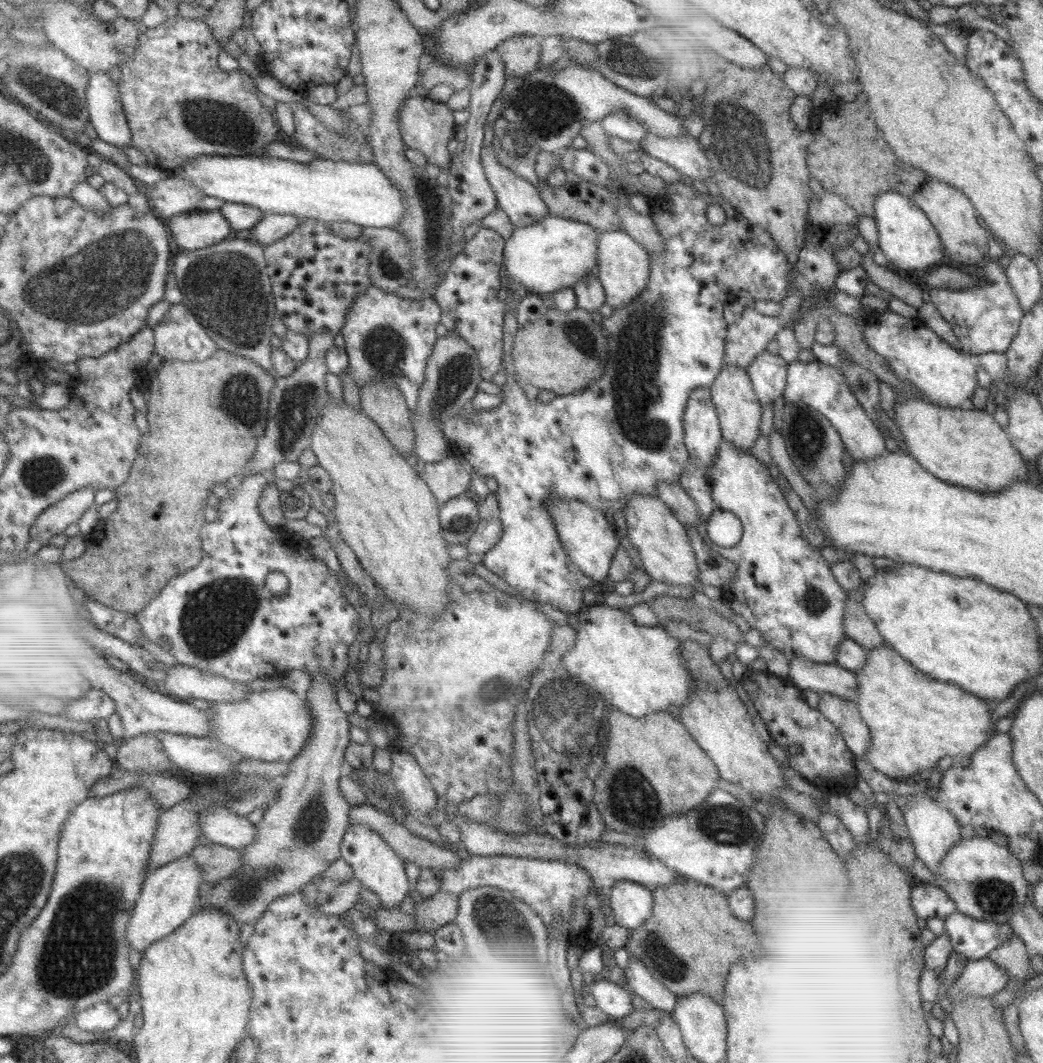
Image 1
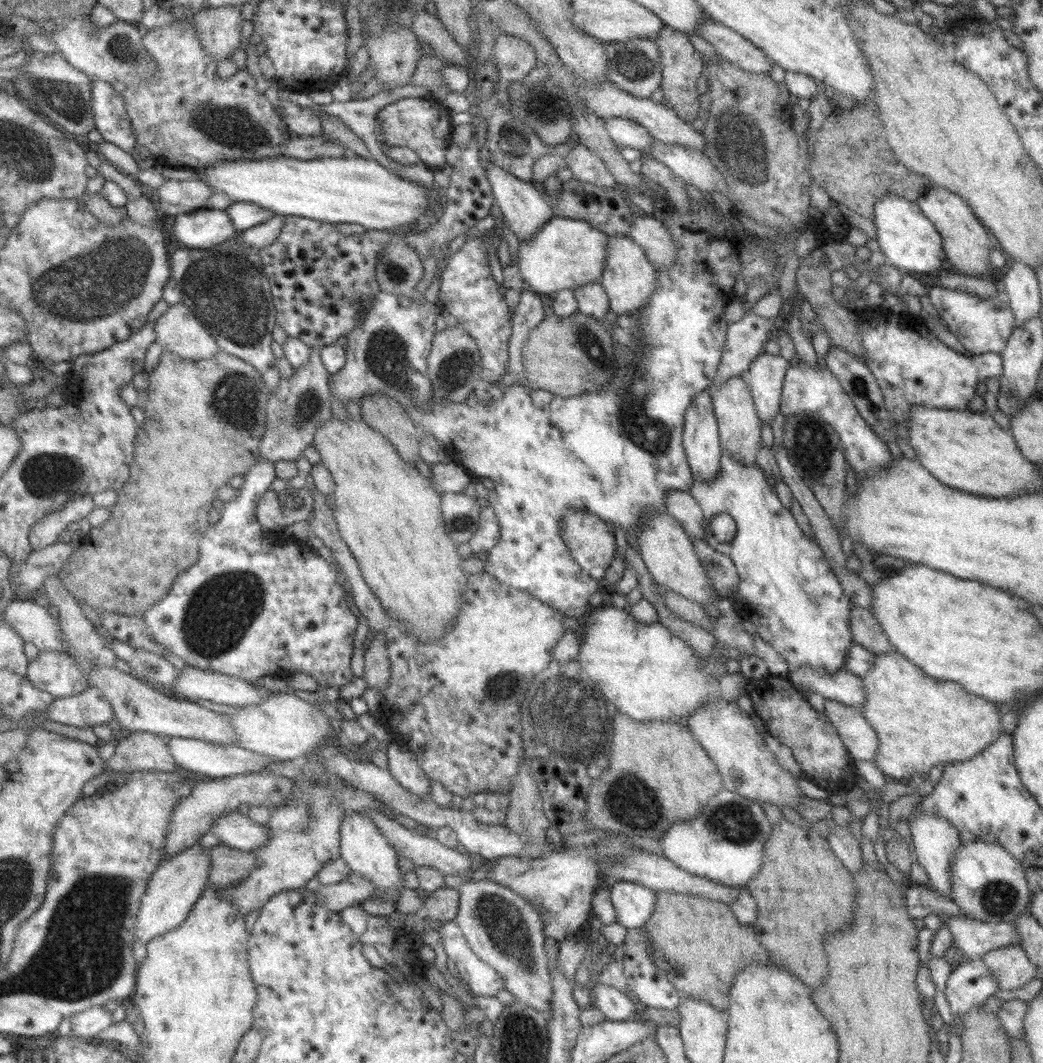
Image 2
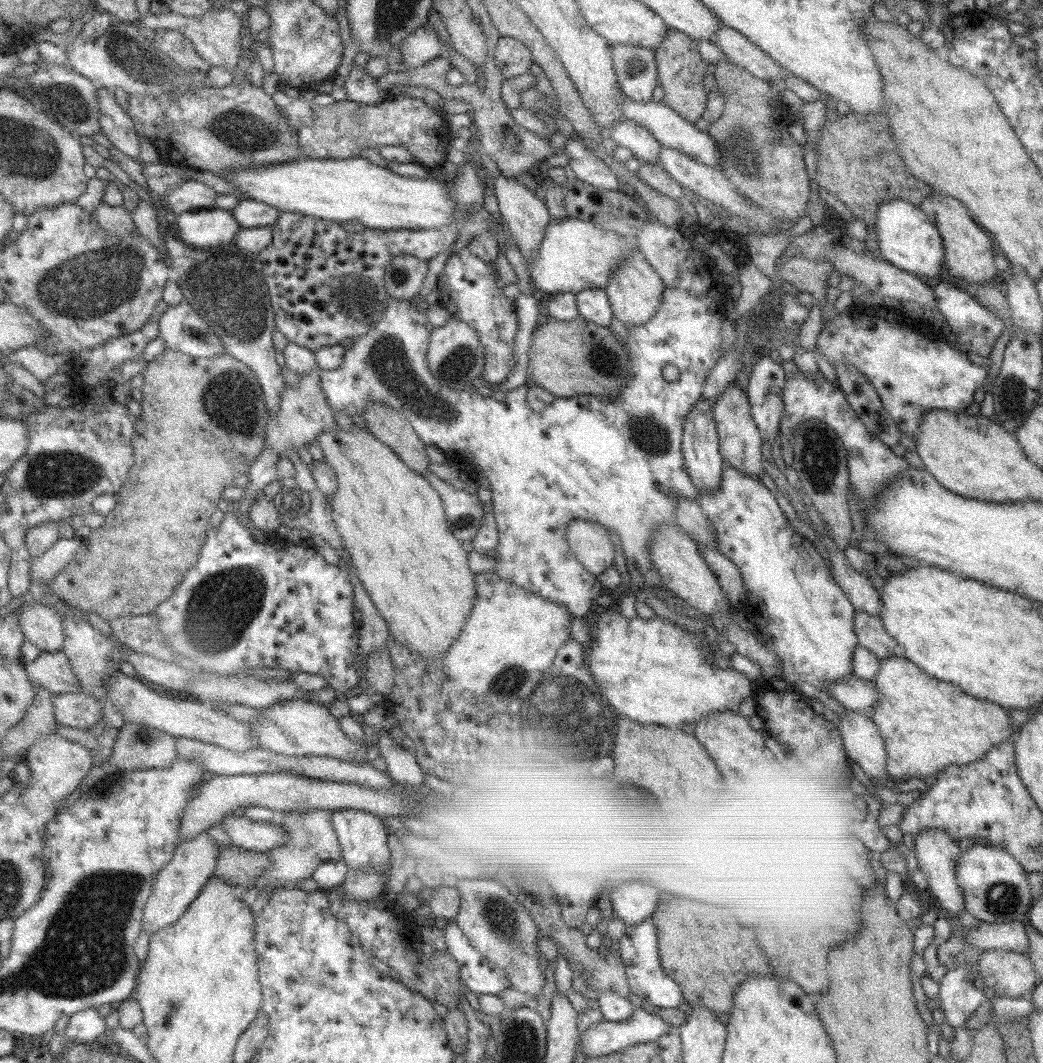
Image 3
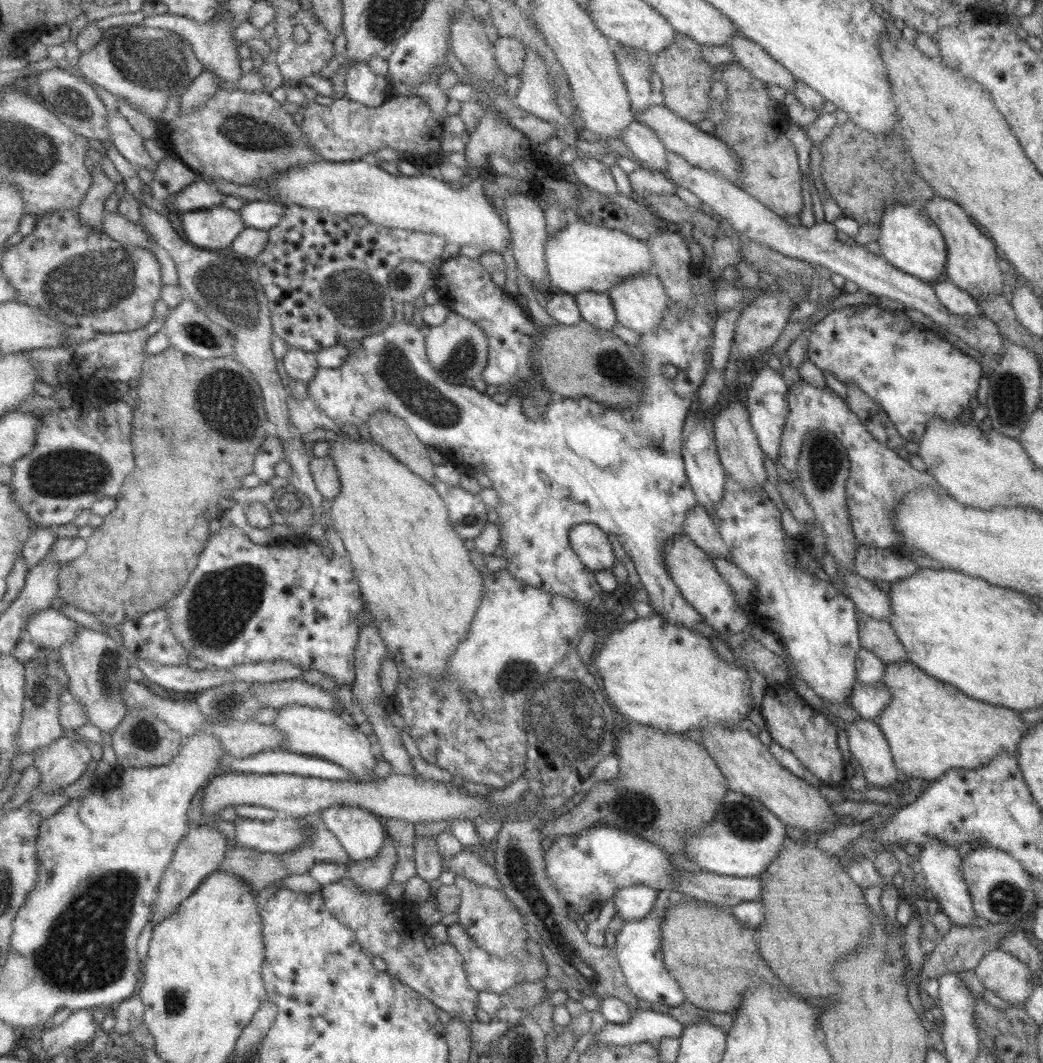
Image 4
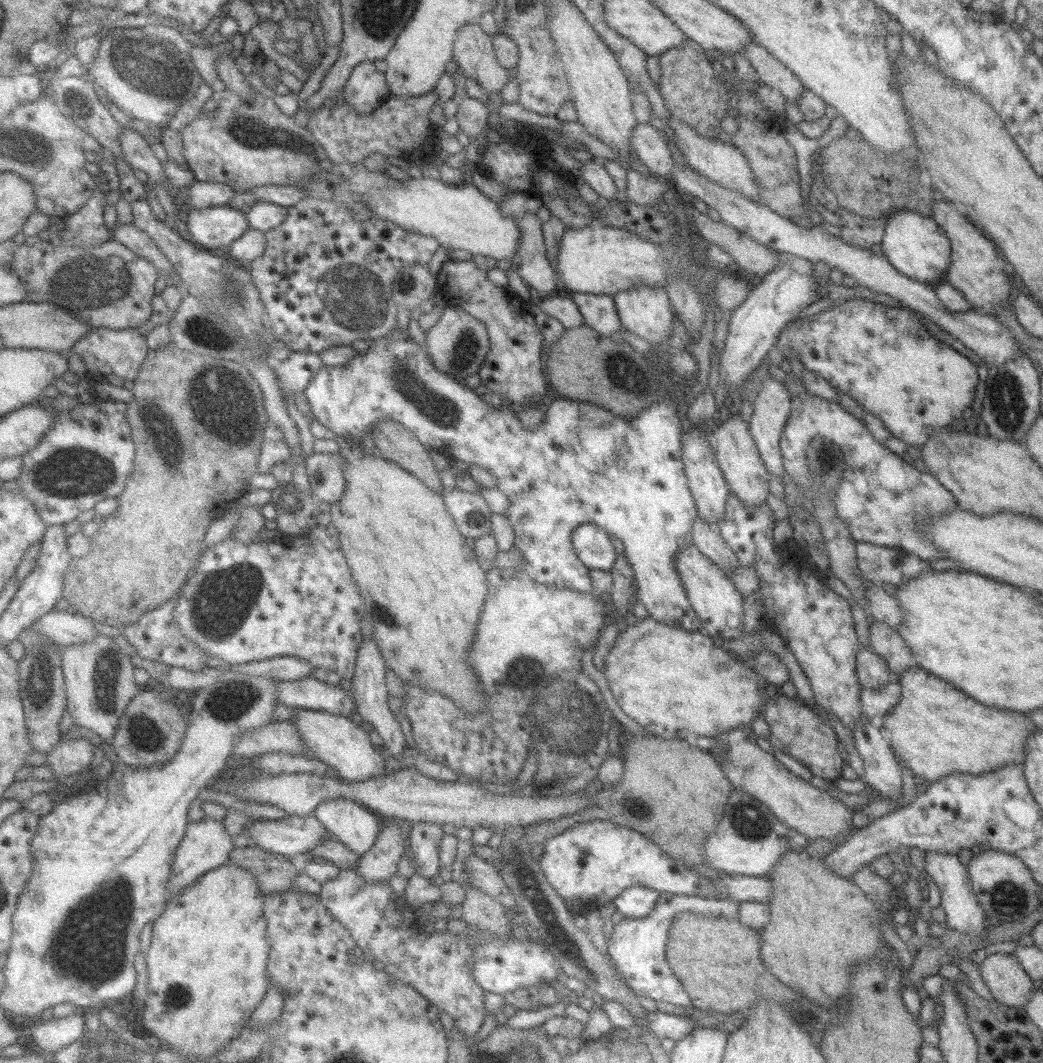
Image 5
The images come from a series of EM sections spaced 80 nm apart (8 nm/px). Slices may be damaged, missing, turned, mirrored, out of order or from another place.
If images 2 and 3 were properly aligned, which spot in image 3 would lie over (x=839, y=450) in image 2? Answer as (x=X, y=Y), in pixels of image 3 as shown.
(x=839, y=450)

